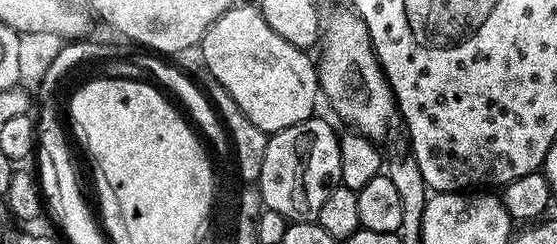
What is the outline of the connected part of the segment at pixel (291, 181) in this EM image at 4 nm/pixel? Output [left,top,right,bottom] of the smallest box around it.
[256,116,341,223]

